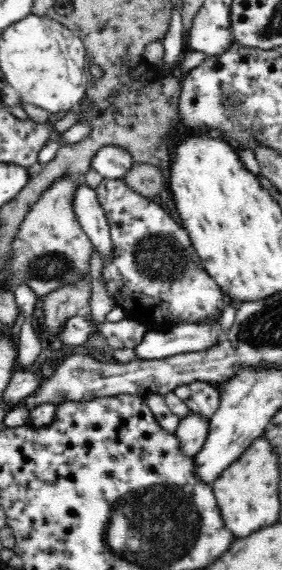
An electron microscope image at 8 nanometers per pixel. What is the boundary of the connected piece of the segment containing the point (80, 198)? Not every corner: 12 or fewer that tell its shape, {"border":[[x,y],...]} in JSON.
{"border":[[82,184],[73,201],[79,225],[100,258],[110,228],[96,192]]}

